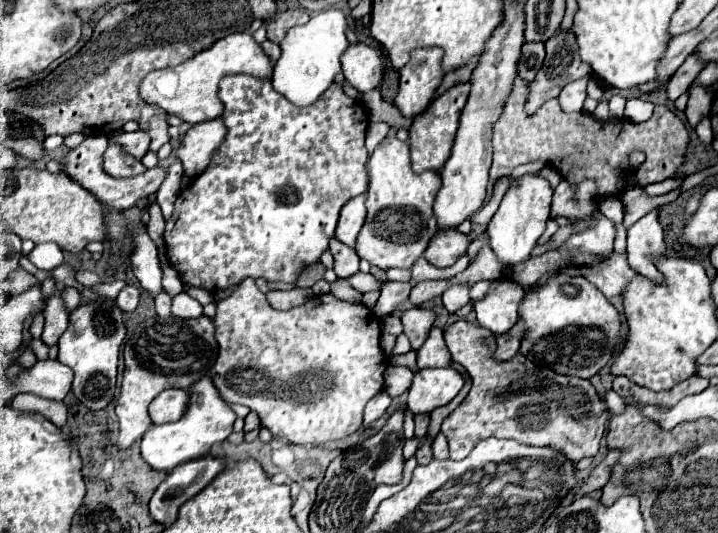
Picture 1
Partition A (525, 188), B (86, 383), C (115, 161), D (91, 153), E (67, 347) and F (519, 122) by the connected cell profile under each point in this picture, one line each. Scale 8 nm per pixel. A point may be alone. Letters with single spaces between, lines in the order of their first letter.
A
B E
C
D
F

